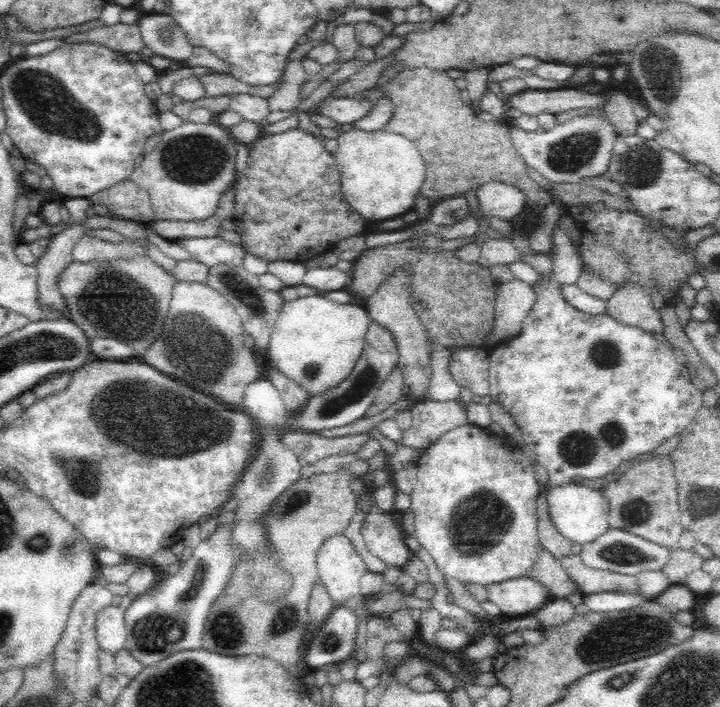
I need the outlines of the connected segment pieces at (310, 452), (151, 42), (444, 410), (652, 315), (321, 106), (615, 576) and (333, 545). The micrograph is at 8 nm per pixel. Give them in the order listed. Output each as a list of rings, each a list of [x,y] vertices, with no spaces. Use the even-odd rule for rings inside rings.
[[[286,429],[282,439],[298,458],[312,465],[328,456],[356,453],[370,438],[368,432],[326,438],[316,432]]]
[[[161,12],[146,14],[138,20],[138,27],[145,46],[156,50],[164,46],[164,52],[158,56],[182,63],[192,56],[193,44],[188,42],[170,15]]]
[[[424,401],[410,407],[413,421],[410,428],[402,431],[396,446],[426,449],[436,438],[452,428],[466,424],[466,413],[456,401]]]
[[[624,284],[607,301],[606,315],[621,324],[642,328],[650,333],[664,334],[660,312],[652,307],[650,294],[639,286]]]
[[[355,95],[354,97],[326,97],[320,101],[314,110],[322,116],[332,119],[337,124],[354,124],[361,120],[371,110],[370,99]]]
[[[574,553],[564,556],[564,558],[558,558],[558,561],[560,561],[564,571],[578,585],[584,596],[595,593],[619,592],[622,588],[626,588],[628,580],[634,580],[634,575],[586,566],[580,555]]]
[[[342,534],[329,536],[317,552],[318,578],[329,591],[334,606],[360,594],[360,577],[368,572],[354,544]]]

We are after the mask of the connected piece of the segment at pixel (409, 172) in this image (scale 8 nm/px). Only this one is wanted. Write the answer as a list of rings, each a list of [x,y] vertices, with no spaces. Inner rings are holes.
[[[356,128],[344,131],[337,139],[338,148],[333,155],[340,171],[342,196],[350,207],[371,223],[395,218],[414,209],[416,196],[426,178],[426,165],[421,153],[418,154],[419,150],[411,140],[401,134],[383,129],[363,131]]]

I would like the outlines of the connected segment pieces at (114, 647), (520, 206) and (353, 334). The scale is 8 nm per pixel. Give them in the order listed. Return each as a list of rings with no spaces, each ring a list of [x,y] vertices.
[[[117,604],[96,613],[95,635],[100,649],[115,655],[125,647],[127,632],[124,616],[124,609]]]
[[[492,181],[477,188],[476,198],[480,214],[489,218],[510,220],[525,210],[527,198],[517,186],[505,182]]]
[[[317,294],[284,301],[280,310],[269,345],[272,366],[304,389],[308,397],[339,386],[352,373],[365,348],[371,318],[364,305],[339,304]]]

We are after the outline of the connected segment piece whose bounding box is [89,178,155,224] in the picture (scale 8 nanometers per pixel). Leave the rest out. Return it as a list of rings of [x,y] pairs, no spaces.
[[[129,178],[89,196],[92,204],[110,210],[112,216],[150,224],[155,220],[149,194]]]

